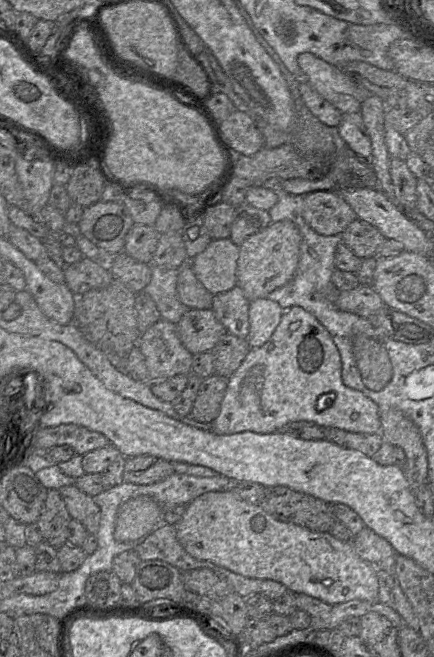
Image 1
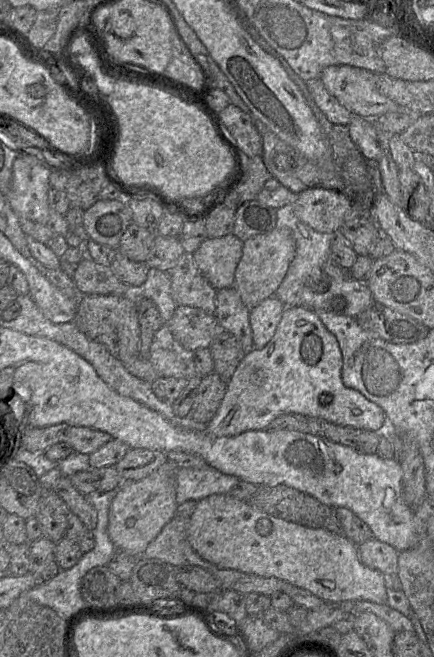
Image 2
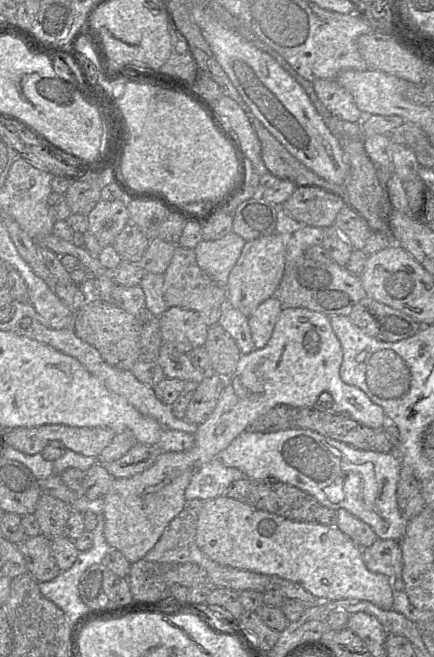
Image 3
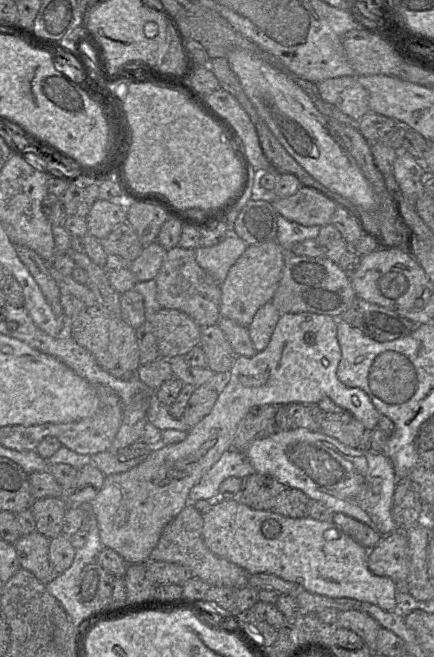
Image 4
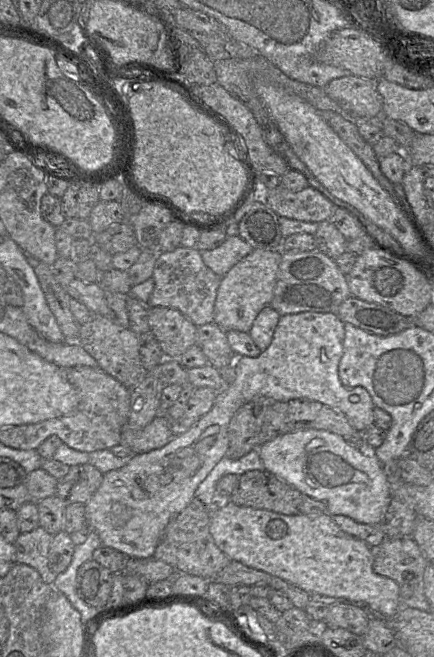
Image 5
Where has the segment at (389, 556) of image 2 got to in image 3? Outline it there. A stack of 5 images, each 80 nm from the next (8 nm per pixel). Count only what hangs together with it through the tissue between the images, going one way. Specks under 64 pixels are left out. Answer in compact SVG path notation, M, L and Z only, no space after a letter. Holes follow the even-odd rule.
M377 539L371 546L362 549L363 561L373 573L387 577L400 577L403 568L400 541Z

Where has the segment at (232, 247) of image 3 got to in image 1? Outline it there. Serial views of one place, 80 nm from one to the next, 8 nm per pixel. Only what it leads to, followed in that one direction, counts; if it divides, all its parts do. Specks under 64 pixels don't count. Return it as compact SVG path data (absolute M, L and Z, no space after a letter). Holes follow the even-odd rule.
M230 238L212 240L203 252L189 260L196 278L212 295L237 285L239 251Z

